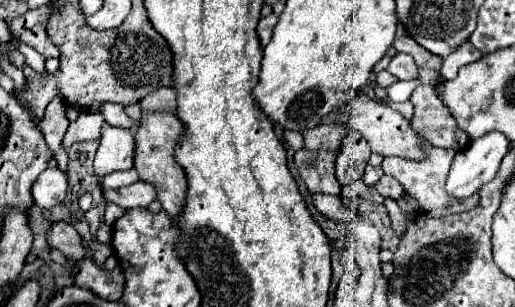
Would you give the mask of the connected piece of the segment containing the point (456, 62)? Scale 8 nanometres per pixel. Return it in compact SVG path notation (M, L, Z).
M462 42L456 52L452 52L448 58L444 58L444 64L442 64L442 76L446 80L454 80L458 70L470 62L476 62L480 58L480 50L476 50L472 46L472 42Z

